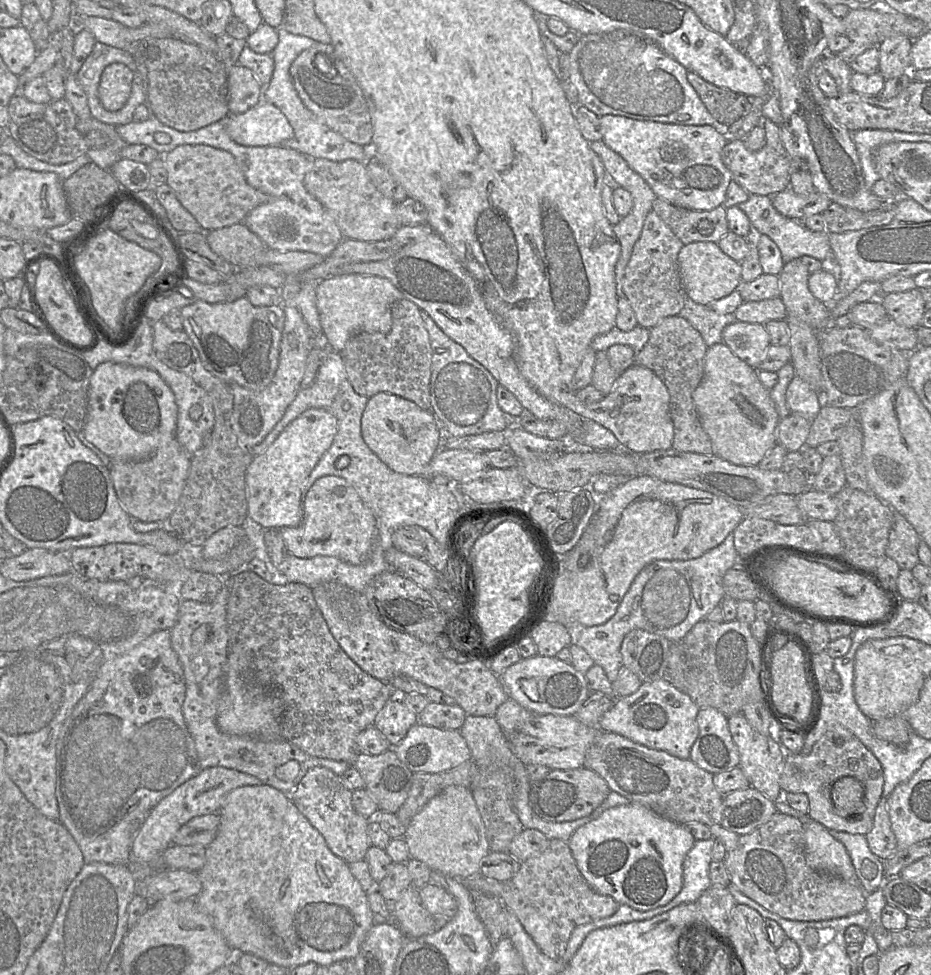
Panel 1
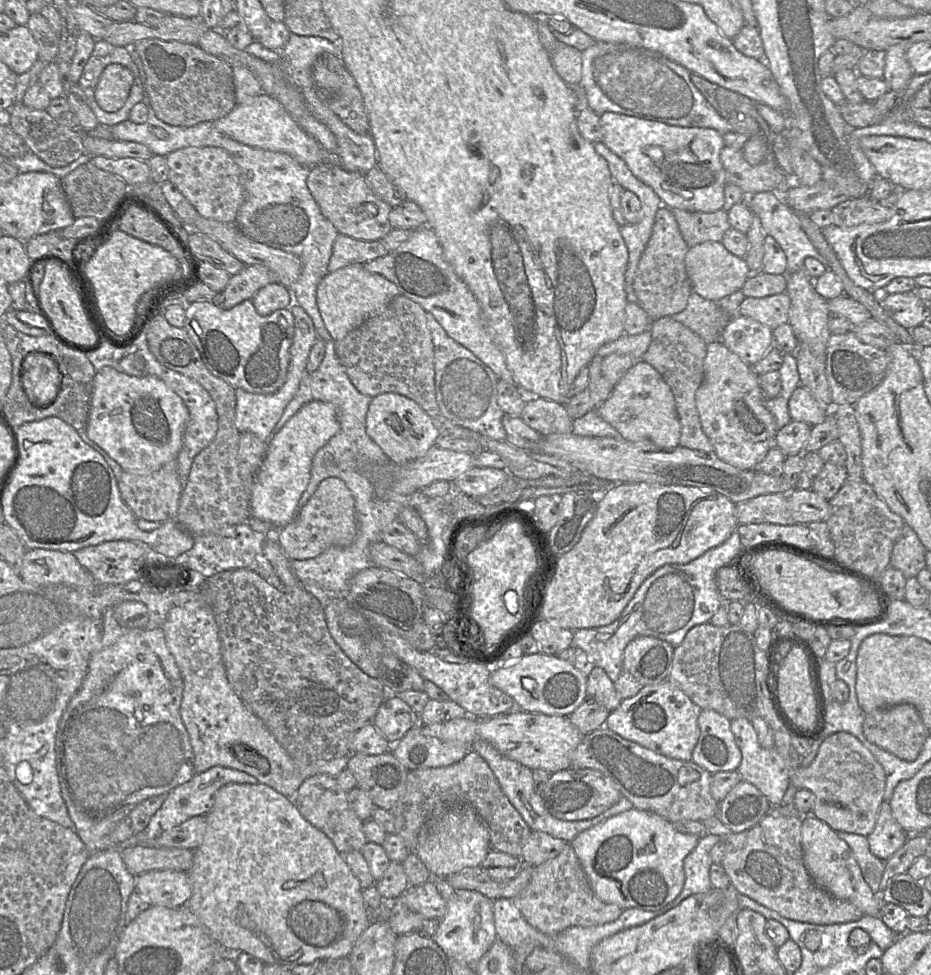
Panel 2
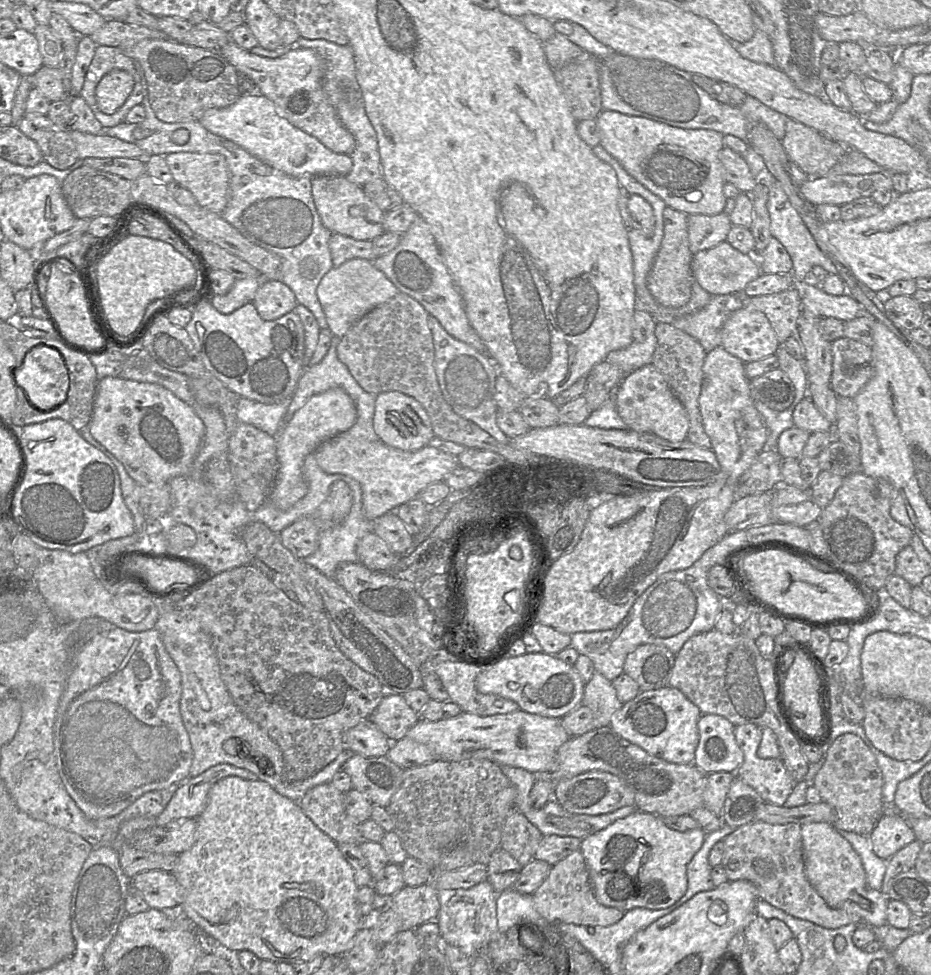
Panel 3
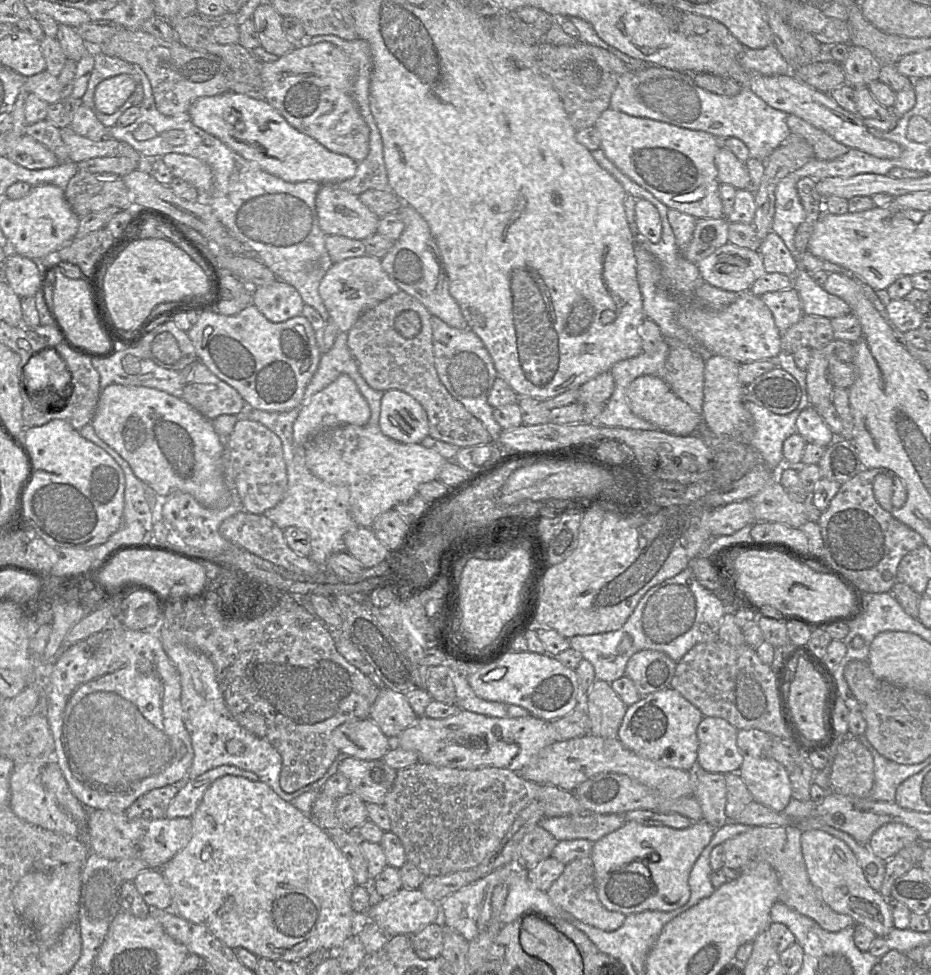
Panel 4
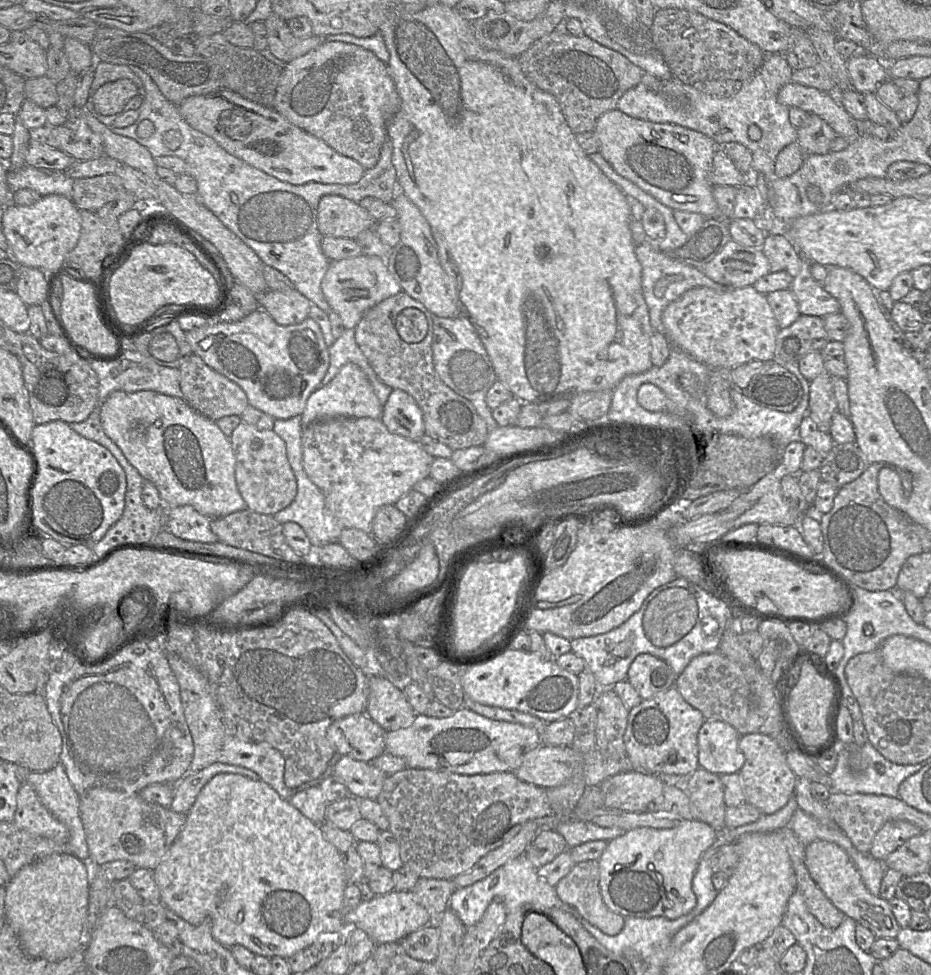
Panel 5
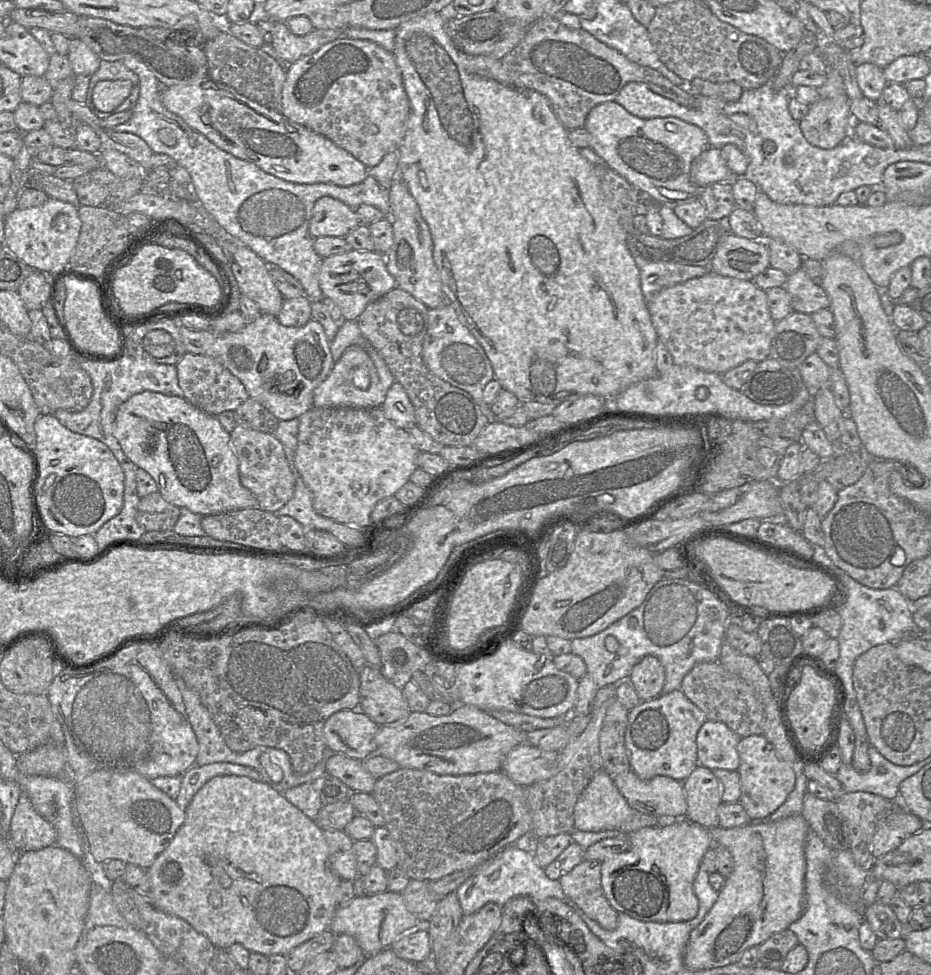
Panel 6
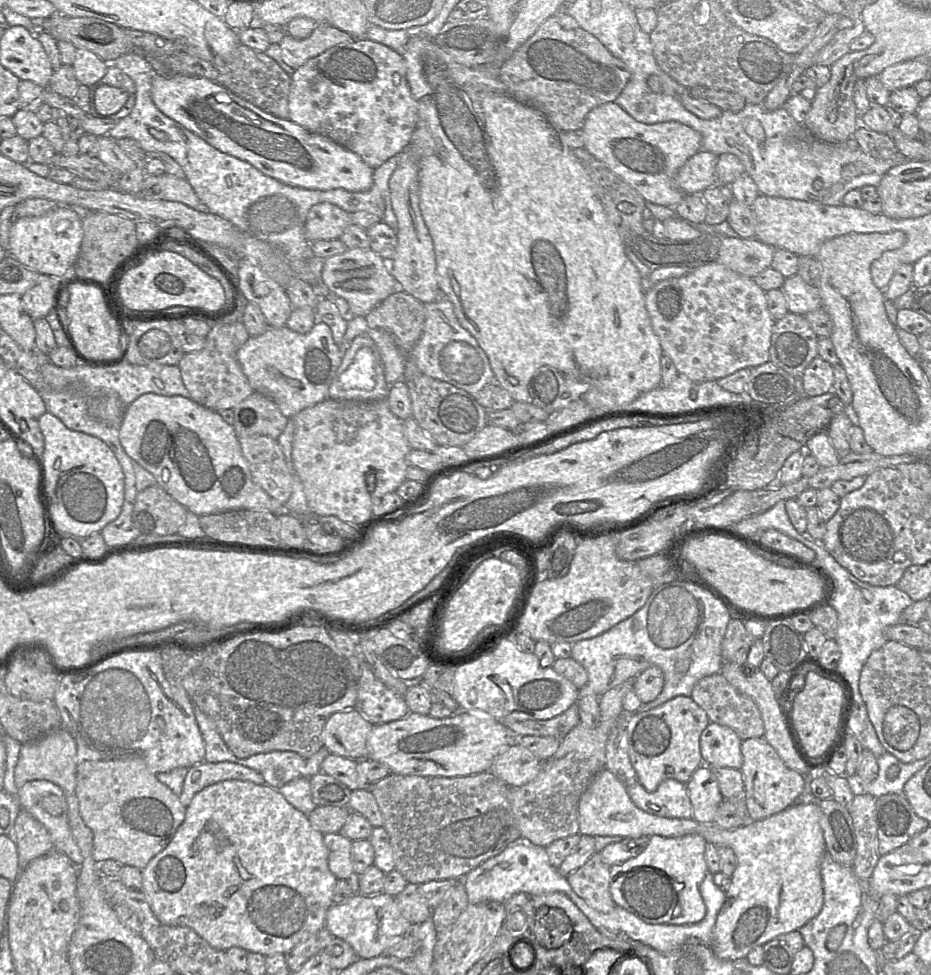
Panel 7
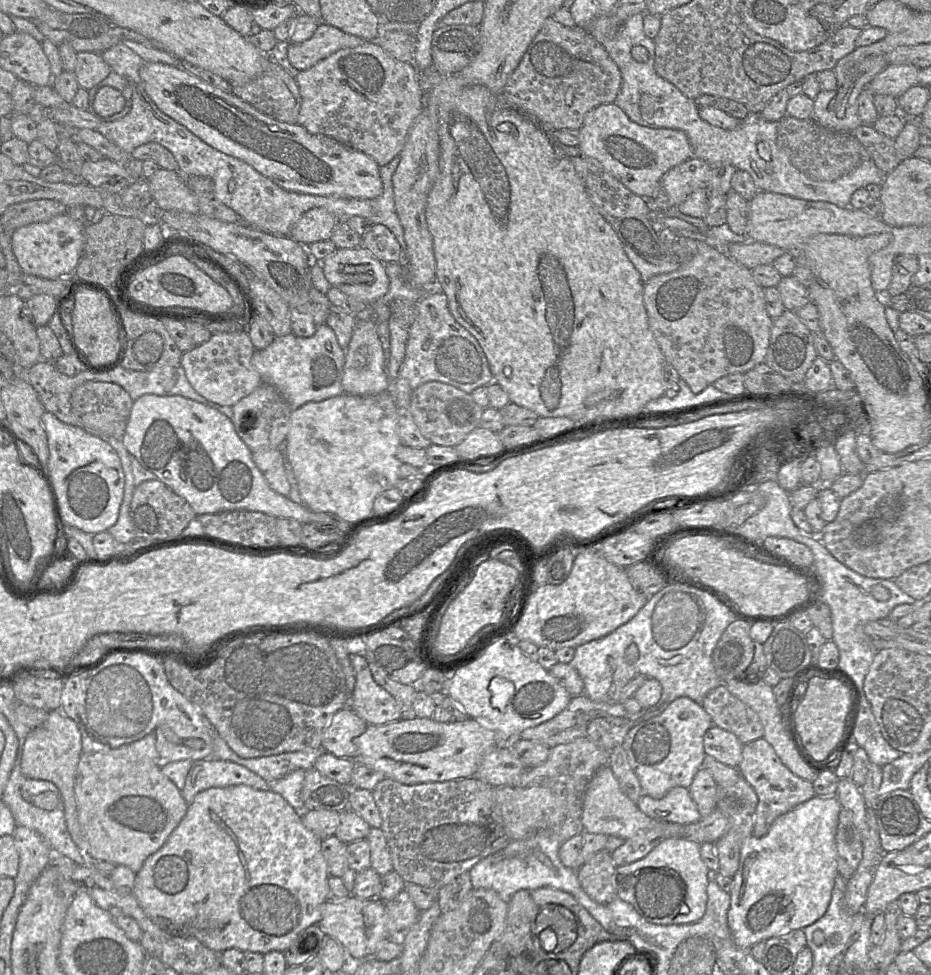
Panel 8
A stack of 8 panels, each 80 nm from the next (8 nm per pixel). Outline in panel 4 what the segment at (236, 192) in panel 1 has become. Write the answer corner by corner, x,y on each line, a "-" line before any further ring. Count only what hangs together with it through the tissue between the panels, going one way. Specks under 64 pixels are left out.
178,153
166,154
162,159
174,177
181,178
197,188
200,199
211,196
213,172
208,164
193,156

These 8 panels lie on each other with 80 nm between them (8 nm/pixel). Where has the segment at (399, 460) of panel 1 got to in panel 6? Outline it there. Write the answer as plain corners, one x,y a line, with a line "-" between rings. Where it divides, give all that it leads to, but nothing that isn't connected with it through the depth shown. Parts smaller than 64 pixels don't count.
398,382
389,387
380,408
384,416
398,428
407,430
416,424
414,406

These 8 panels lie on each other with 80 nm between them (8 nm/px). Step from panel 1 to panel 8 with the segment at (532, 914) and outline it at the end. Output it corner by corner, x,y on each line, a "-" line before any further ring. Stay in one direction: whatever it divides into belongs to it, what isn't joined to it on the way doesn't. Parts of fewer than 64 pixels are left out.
602,850
577,870
581,887
595,902
608,904
616,898
616,867
611,853

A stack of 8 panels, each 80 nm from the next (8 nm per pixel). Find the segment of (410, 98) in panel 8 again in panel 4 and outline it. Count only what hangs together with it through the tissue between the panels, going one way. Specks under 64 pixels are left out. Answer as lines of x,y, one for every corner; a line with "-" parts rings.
329,42
294,48
277,61
262,62
265,100
298,131
312,137
329,151
346,155
360,163
369,152
369,128
352,96
357,74
358,62

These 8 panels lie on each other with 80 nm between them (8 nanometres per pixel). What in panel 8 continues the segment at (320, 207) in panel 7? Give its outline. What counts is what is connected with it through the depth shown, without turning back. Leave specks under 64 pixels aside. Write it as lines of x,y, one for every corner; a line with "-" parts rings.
313,208
303,214
290,230
288,237
303,246
326,241
331,238
338,221
345,220
338,220
325,208

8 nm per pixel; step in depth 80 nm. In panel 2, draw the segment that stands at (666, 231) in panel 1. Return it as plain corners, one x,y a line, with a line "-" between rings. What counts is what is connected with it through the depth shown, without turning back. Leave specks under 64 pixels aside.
661,206
656,212
652,233
640,258
633,283
637,303
651,322
662,317
671,317
686,308
691,293
685,266
688,249
671,209

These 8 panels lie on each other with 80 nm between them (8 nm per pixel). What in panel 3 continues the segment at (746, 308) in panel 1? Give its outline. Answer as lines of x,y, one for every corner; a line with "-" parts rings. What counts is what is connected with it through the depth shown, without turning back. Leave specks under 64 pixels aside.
791,287
783,292
747,298
746,305
765,314
780,345
796,333
797,319
802,306
796,288

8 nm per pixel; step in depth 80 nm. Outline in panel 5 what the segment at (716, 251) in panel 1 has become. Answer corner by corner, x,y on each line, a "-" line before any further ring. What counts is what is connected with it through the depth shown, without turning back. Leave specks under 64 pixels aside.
730,239
703,268
714,282
729,288
752,286
769,271
769,262
760,248
741,245

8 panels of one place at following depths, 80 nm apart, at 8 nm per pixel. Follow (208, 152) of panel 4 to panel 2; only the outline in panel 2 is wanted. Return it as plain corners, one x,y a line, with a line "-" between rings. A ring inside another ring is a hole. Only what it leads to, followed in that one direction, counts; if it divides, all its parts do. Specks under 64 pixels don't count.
131,48
142,82
143,103
148,110
147,121
136,124
126,120
111,127
113,139
131,141
145,145
153,155
166,157
170,153
186,147
219,147
225,149
240,169
241,183
245,191
245,201
241,205
235,225
251,239
270,247
296,255
301,262
301,271
296,282
289,288
294,302
310,316
317,337
327,342
331,336
325,328
316,303
317,286
328,273
328,263
338,231
327,220
312,197
306,185
309,168
299,164
290,155
242,144
219,131
214,121
200,122
192,127
169,125
160,120
150,103
144,65
139,54
-
151,127
163,128
168,138
161,140
151,131

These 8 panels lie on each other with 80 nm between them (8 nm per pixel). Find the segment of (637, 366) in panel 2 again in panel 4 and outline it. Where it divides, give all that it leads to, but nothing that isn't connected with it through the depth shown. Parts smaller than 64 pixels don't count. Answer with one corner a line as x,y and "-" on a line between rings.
643,375
635,378
627,389
627,404
631,411
638,417
655,424
659,430
677,435
691,435
697,431
702,421
702,415
698,415
693,409
677,395
675,395
667,383
654,375

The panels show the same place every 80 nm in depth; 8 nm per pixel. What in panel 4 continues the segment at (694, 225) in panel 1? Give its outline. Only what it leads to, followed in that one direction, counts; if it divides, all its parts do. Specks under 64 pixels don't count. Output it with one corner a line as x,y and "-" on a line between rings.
726,217
696,219
691,240
682,253
683,257
697,264
726,244
729,223

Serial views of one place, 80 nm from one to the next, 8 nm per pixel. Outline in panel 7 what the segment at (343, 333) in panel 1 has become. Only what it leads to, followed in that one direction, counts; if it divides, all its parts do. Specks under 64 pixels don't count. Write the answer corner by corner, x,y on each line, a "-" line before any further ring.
353,248
321,262
321,280
329,292
345,299
355,316
365,317
384,299
396,291
403,291
387,270
383,258
371,249

